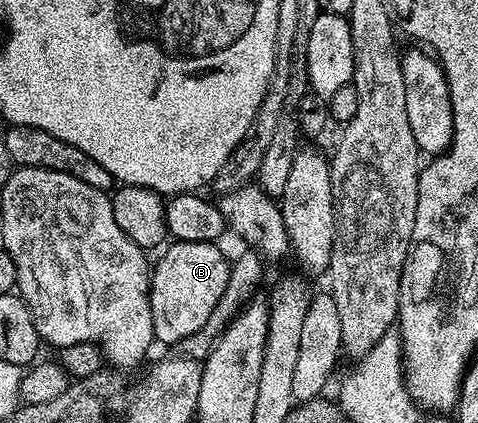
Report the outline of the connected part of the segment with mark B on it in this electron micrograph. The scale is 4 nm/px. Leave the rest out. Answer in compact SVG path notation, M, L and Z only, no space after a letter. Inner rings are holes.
M175 241L169 245L162 250L163 258L156 265L154 262L150 294L155 341L174 347L181 339L201 331L213 315L217 299L225 295L231 261L218 244L210 241Z

